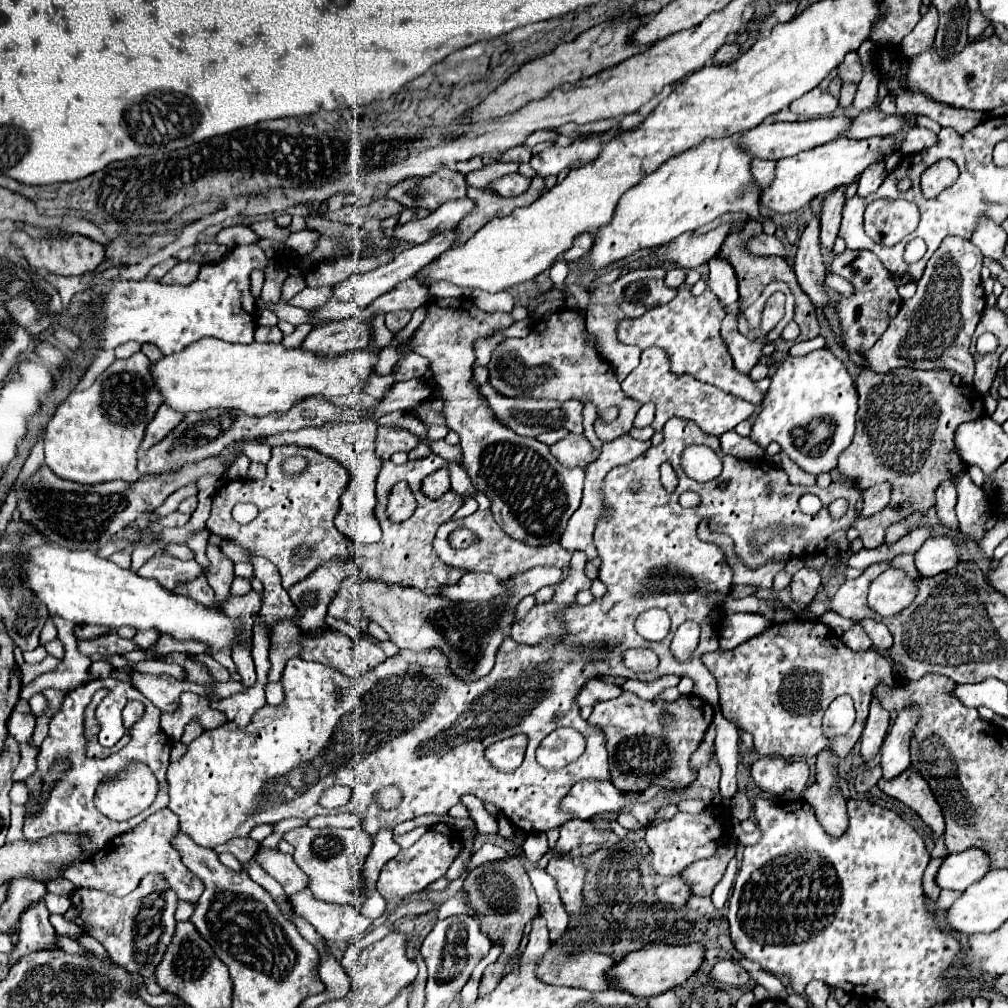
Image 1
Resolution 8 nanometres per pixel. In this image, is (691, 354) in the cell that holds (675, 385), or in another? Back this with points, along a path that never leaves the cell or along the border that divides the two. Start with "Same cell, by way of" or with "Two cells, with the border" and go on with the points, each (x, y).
Two cells, with the border (663, 350), (670, 359), (672, 374), (677, 374), (678, 376), (689, 374), (696, 378), (696, 380), (708, 383)

